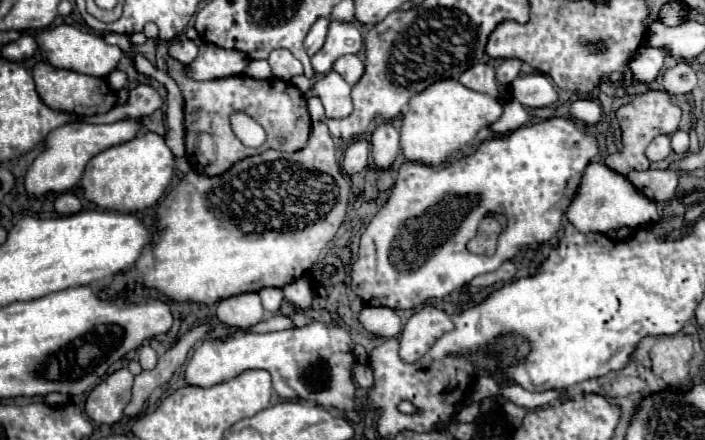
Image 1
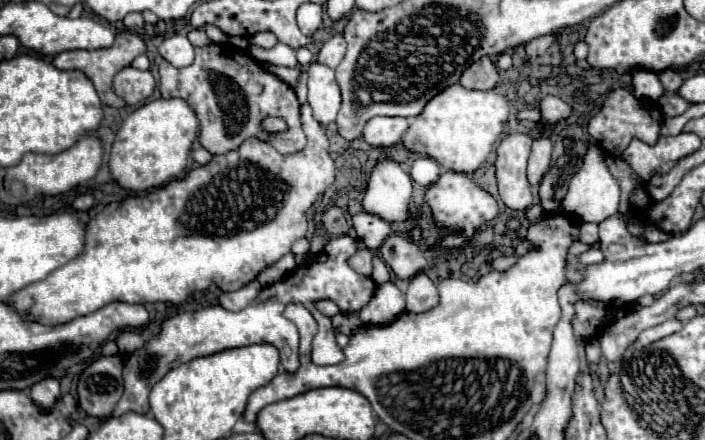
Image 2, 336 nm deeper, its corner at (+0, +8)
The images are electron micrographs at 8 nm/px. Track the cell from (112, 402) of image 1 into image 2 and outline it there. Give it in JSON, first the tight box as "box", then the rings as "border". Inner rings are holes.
{"box":[78,356,122,418],"border":[[[100,356],[78,378],[78,404],[88,416],[106,418],[112,414],[122,390],[120,356]]]}

